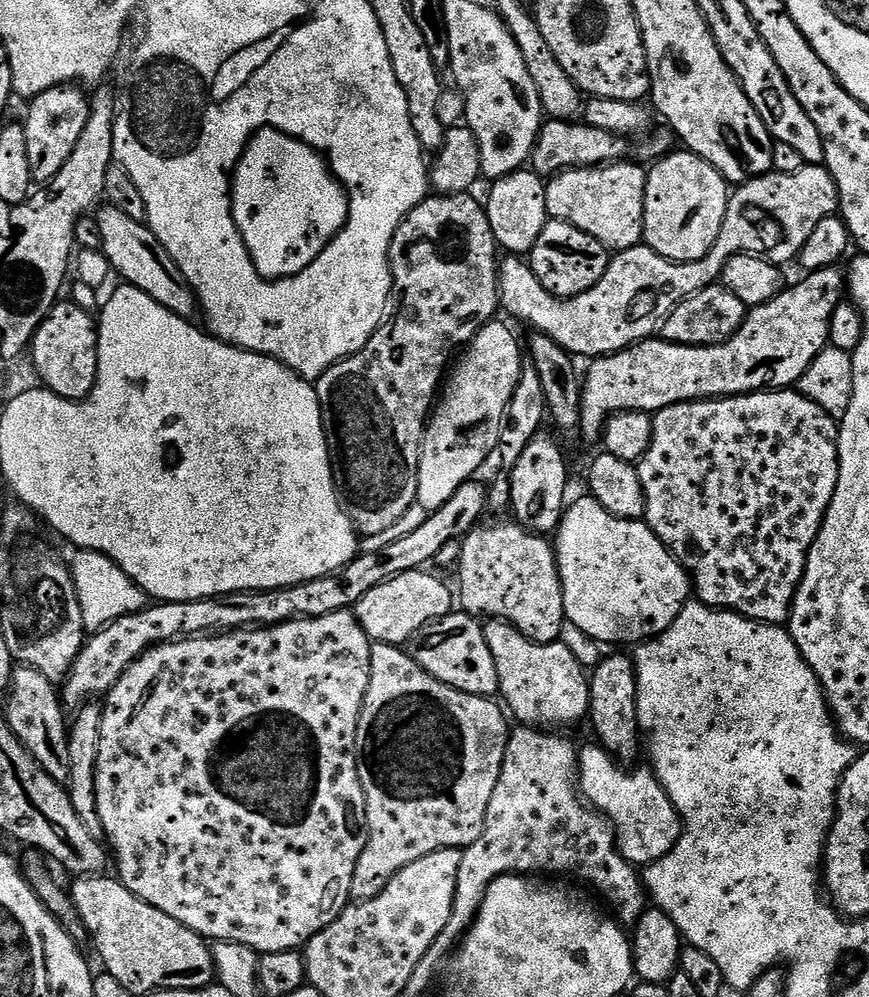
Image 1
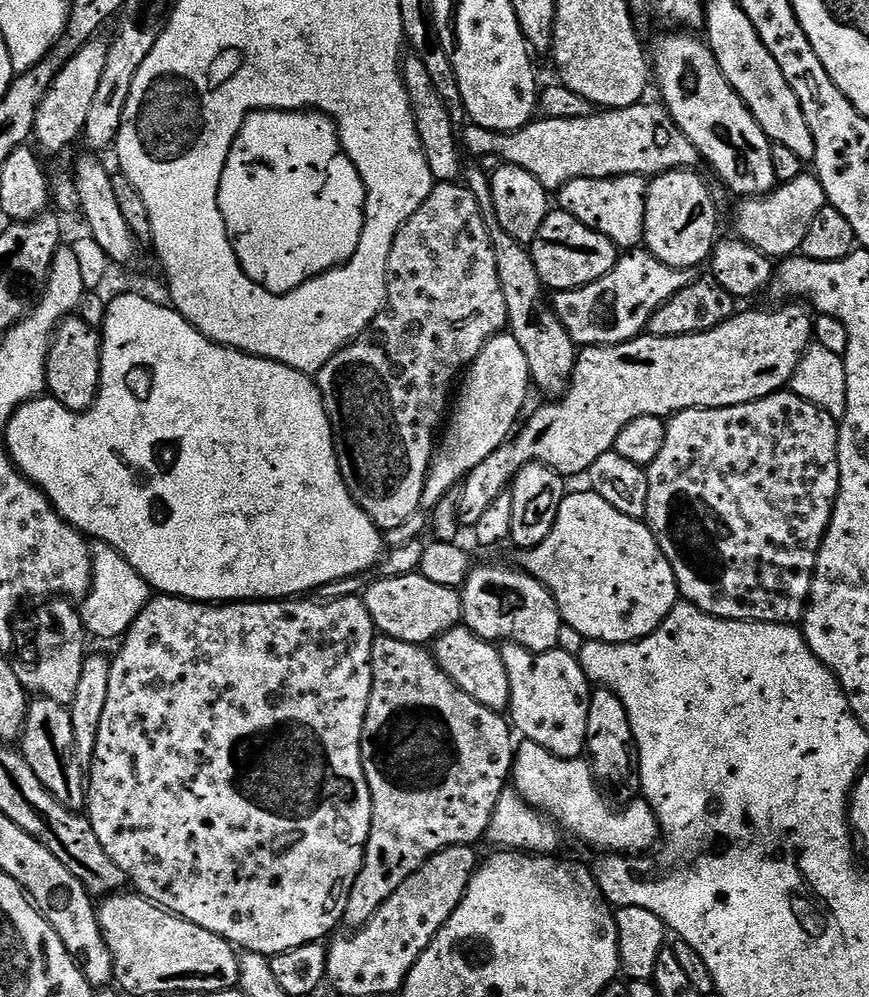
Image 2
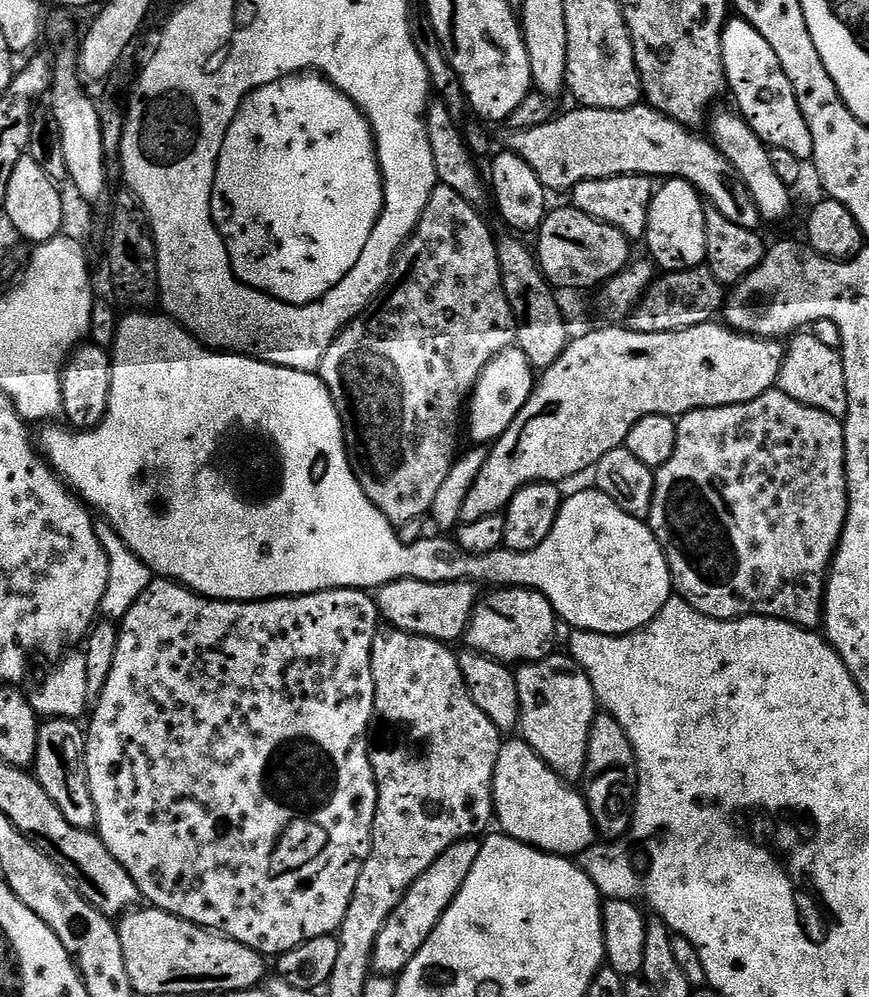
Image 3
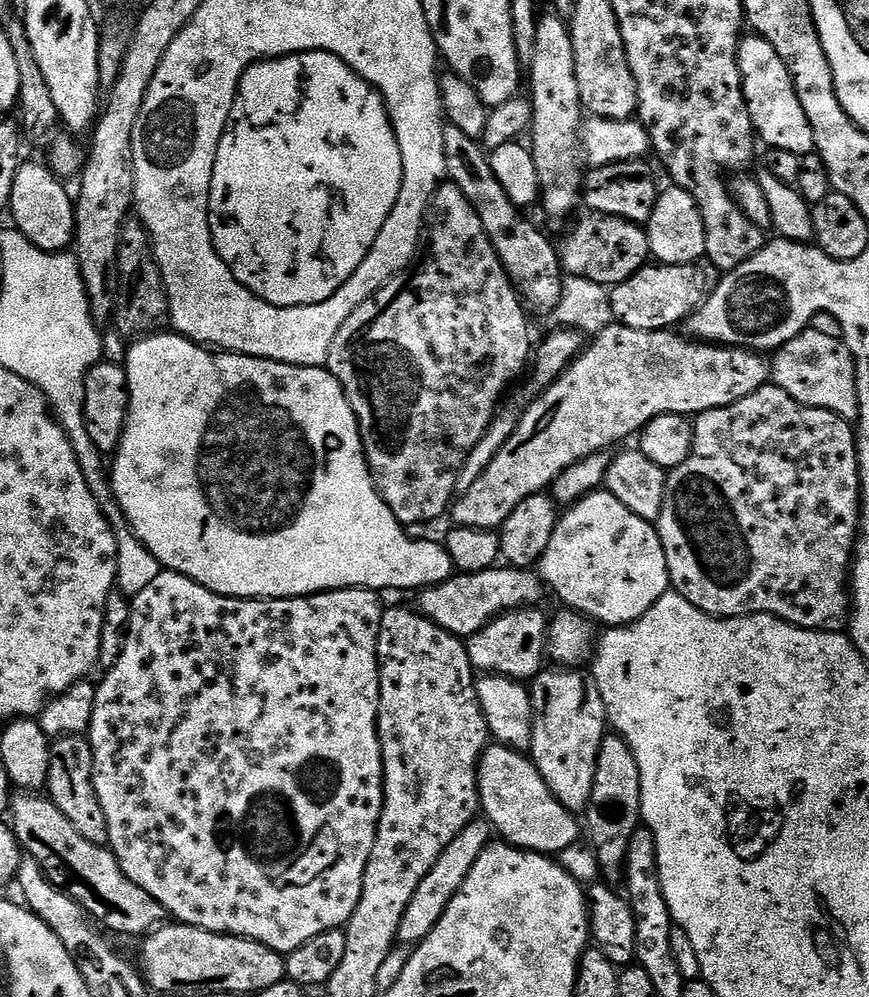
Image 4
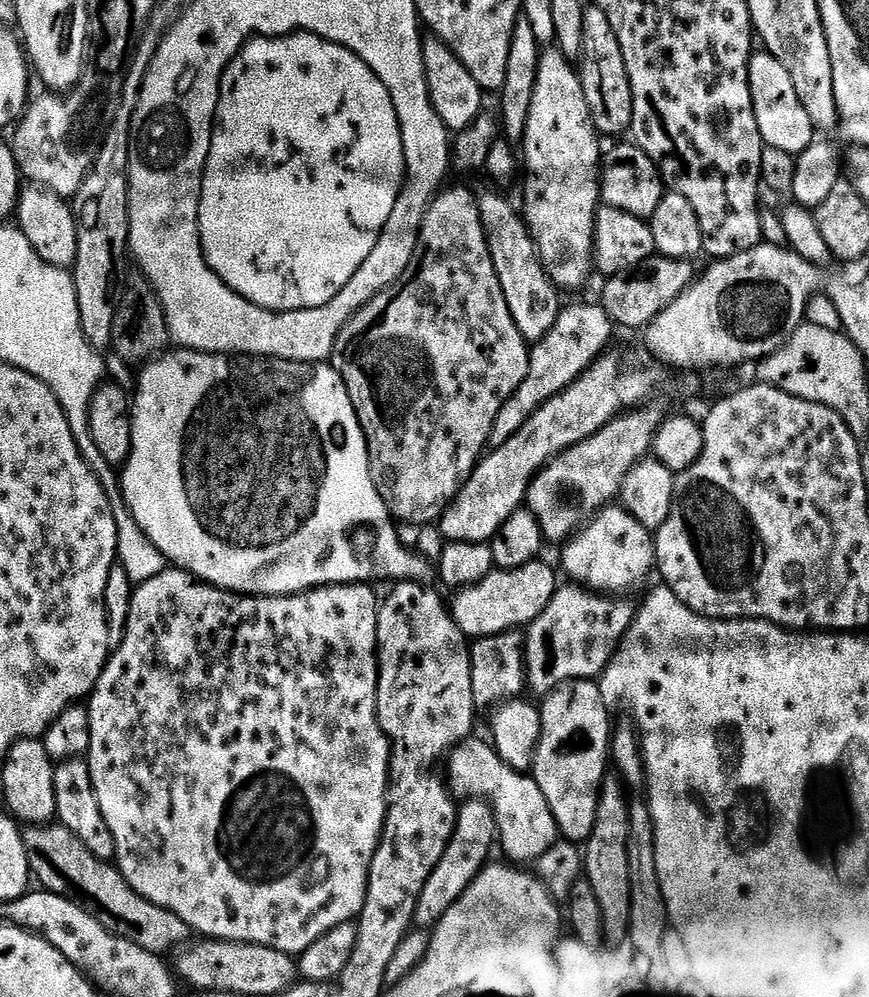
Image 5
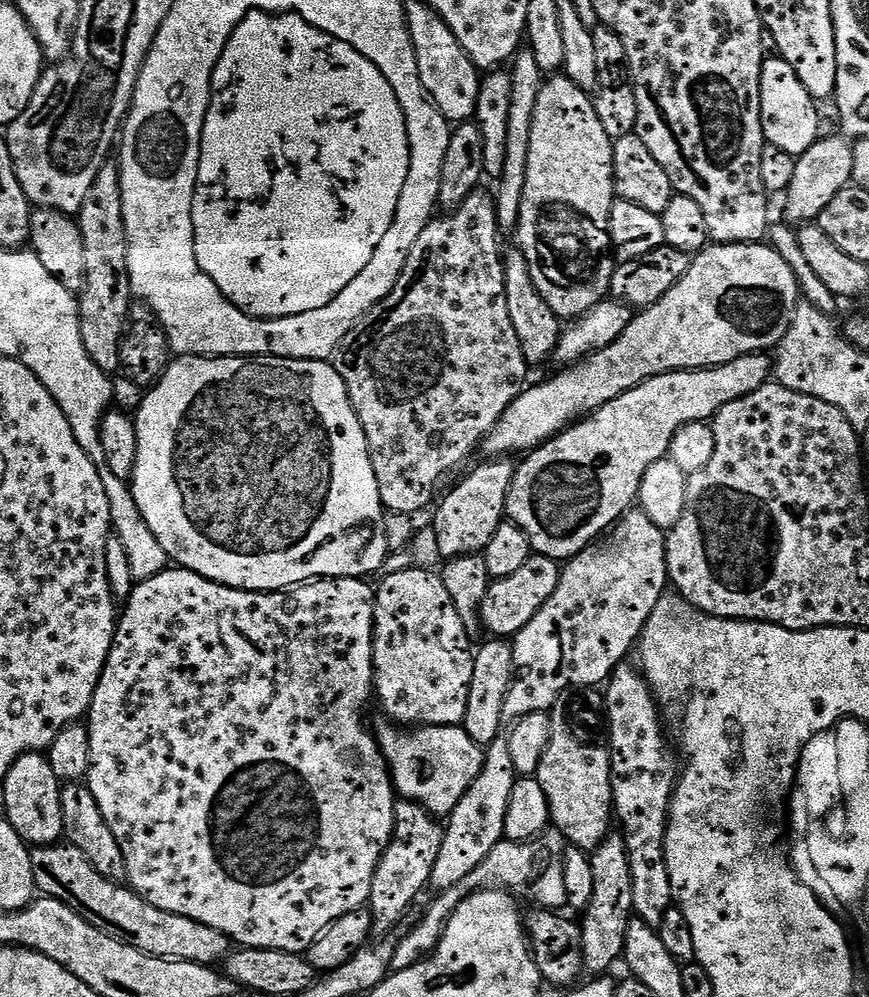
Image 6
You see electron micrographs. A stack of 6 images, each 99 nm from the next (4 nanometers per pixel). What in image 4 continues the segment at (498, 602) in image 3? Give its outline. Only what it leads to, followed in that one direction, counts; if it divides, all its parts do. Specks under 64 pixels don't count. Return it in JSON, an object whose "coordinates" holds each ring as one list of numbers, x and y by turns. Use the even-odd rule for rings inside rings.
{"coordinates":[[529,606,504,612,500,616,495,616,485,628,467,637,468,660,472,663,473,669,480,674,509,676,511,680,521,682,531,681,533,676,537,676,546,664,546,633,548,631,548,620,538,609,539,607]]}

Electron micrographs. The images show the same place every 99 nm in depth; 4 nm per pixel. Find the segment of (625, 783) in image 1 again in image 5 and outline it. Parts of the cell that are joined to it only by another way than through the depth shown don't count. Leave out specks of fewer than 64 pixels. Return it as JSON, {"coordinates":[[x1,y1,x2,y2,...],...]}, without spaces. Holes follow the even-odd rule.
{"coordinates":[[469,738,457,744,446,757,448,772,446,771,446,783,453,796,457,798,481,798,488,801,492,806,492,812,496,816,496,831,498,833,499,847,504,847,504,852,509,861,524,862,520,860,535,861,558,839,558,829,556,819,546,802,546,794,538,786,538,782,533,780,531,775,515,772,510,766,502,762,500,755,487,739,476,740]]}

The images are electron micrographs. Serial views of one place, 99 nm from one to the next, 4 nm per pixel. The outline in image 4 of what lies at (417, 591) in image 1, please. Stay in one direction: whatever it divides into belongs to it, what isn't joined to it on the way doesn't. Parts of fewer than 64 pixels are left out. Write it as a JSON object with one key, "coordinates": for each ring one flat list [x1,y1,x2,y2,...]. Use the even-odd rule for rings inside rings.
{"coordinates":[[493,566,471,574,454,574,441,584,429,586,419,593,421,616,433,620,452,636,467,638,490,623,495,616,515,608,526,608,537,603,542,581,535,571,511,566]]}

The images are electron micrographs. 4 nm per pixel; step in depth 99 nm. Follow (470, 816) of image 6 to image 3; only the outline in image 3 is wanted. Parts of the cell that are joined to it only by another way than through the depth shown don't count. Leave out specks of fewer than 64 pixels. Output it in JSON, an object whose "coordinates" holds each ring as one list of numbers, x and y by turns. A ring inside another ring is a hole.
{"coordinates":[[469,838,460,840,457,844,451,844,406,890,402,902,394,906,390,918,378,930,376,945,372,950,372,968,379,975,389,978,395,977,404,971,405,966,422,950,426,938,434,930,434,926,442,918,442,914,454,902,458,890,462,890,462,882,466,882,466,874,470,874,470,866,474,866,474,858,478,858,480,840]]}

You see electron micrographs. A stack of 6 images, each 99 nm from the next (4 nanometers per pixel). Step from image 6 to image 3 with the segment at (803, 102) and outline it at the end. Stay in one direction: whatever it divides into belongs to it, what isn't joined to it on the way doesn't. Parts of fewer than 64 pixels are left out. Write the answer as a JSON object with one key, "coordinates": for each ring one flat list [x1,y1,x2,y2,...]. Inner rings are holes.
{"coordinates":[[729,19,722,34,722,62,728,79,727,91,730,96,732,92,739,115,761,142,769,148,790,150,801,162,811,161,812,139,806,118,802,118,802,110,798,110,794,86,790,86,790,78,786,78,786,70,782,70,782,62,778,62,778,54,774,54,770,42,766,42,747,20]]}

